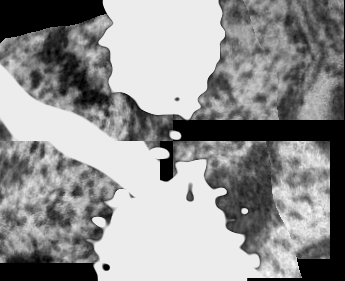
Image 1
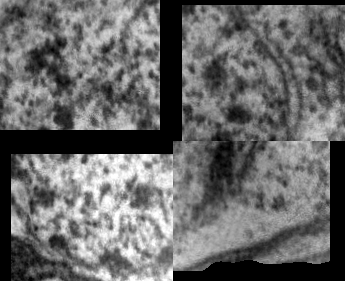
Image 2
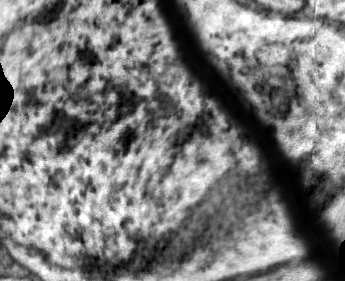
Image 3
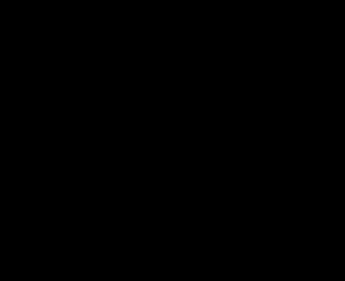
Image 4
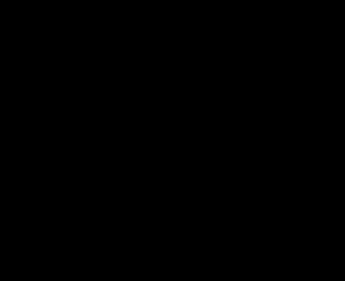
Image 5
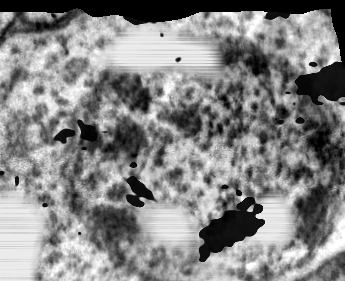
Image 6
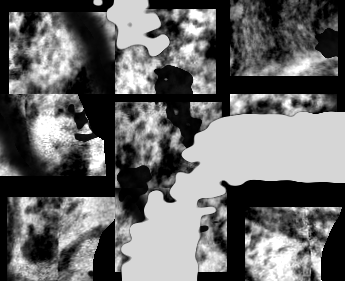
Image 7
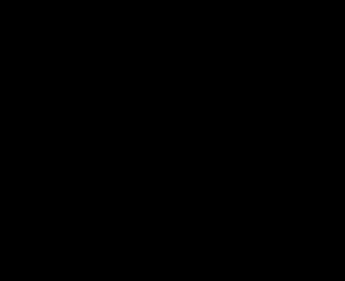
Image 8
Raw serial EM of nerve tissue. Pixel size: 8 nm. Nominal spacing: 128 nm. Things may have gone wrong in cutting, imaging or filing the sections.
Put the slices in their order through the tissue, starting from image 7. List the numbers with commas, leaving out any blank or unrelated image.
7, 1, 3, 2, 6

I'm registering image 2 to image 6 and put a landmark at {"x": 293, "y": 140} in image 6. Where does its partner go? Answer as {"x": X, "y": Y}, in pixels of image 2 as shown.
{"x": 31, "y": 95}

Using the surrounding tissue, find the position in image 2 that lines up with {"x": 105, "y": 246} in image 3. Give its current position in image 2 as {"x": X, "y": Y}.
{"x": 125, "y": 248}

